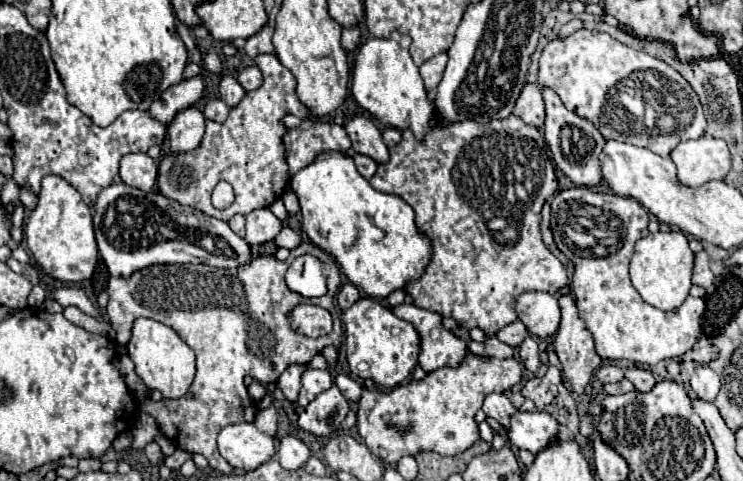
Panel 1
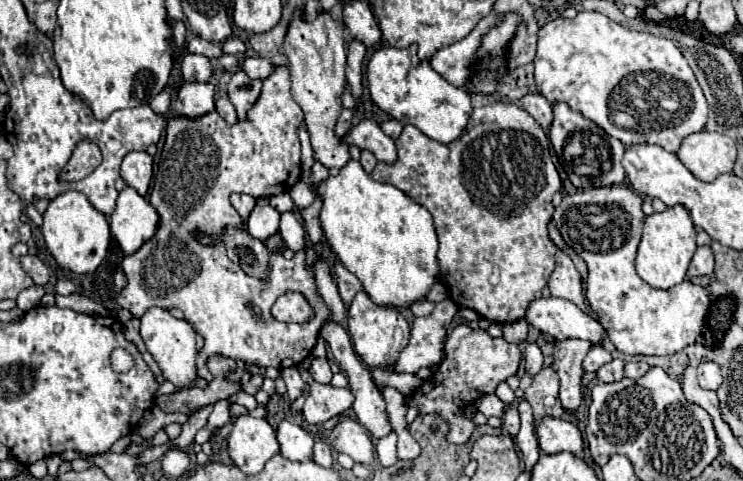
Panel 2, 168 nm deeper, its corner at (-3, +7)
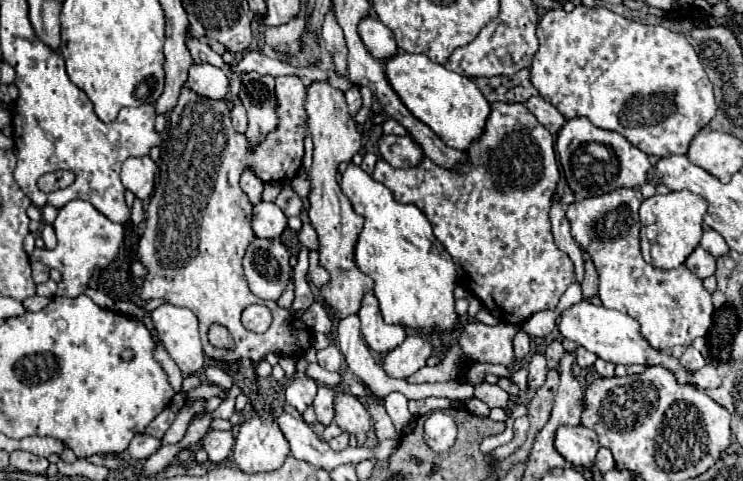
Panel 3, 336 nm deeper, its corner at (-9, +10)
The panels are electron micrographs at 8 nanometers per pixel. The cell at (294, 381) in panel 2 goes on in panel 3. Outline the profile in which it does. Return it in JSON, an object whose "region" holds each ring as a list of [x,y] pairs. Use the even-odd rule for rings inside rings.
{"region":[[[295,376],[293,382],[285,390],[287,402],[293,408],[297,408],[299,414],[303,414],[307,406],[311,406],[315,394],[317,394],[317,384],[313,378],[307,378],[307,376]]]}

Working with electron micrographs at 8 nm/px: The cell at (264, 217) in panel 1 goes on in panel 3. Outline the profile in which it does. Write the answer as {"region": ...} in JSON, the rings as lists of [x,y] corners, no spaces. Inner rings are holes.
{"region":[[[259,202],[253,206],[251,228],[257,238],[279,238],[287,228],[287,216],[273,202]]]}

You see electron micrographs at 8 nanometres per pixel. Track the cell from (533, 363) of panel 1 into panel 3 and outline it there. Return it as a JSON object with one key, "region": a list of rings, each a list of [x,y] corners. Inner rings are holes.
{"region":[[[533,354],[529,360],[529,378],[527,378],[527,386],[529,390],[537,390],[543,386],[547,376],[547,362],[543,354]]]}

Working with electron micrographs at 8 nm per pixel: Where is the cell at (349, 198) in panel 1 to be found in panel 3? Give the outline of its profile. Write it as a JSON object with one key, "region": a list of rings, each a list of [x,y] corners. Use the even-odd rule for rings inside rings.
{"region":[[[349,164],[343,172],[341,190],[351,200],[355,212],[365,218],[363,232],[355,246],[355,262],[361,272],[375,280],[373,292],[385,322],[415,328],[425,336],[437,330],[443,334],[457,332],[461,328],[453,296],[457,270],[423,212],[413,204],[395,202],[383,184],[375,182],[355,164]]]}

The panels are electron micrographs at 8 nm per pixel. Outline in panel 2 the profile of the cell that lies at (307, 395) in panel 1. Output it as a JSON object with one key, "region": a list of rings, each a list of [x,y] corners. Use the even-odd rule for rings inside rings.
{"region":[[[315,359],[311,369],[309,369],[311,377],[317,381],[317,383],[329,383],[331,381],[331,369],[329,369],[329,363],[325,359]]]}

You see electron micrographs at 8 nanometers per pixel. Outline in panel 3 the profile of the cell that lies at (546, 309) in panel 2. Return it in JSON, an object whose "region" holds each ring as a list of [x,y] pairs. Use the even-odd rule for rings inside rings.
{"region":[[[587,300],[575,304],[573,308],[565,310],[561,314],[561,322],[559,322],[559,330],[561,334],[567,338],[567,340],[573,340],[577,342],[579,346],[583,346],[585,350],[597,354],[599,358],[607,360],[607,362],[613,362],[613,364],[643,364],[643,366],[663,366],[667,370],[671,370],[677,378],[679,384],[689,384],[689,386],[695,386],[695,388],[701,388],[701,390],[711,390],[711,388],[719,388],[721,386],[721,378],[717,374],[717,370],[713,366],[703,366],[701,370],[697,372],[687,372],[677,356],[673,354],[667,354],[663,350],[657,350],[653,348],[645,336],[641,334],[639,330],[639,322],[619,310],[607,310],[605,306],[595,306]]]}

